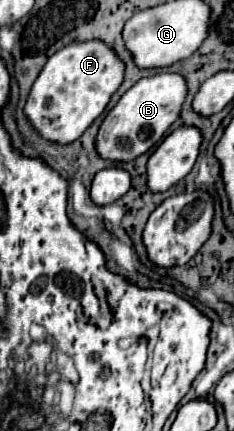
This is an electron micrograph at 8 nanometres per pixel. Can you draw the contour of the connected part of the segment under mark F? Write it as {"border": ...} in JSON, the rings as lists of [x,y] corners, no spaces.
{"border":[[[99,40],[69,44],[55,52],[39,72],[31,86],[23,114],[45,140],[71,144],[93,124],[97,116],[103,114],[113,92],[123,82],[123,68],[125,66],[115,52]]]}

